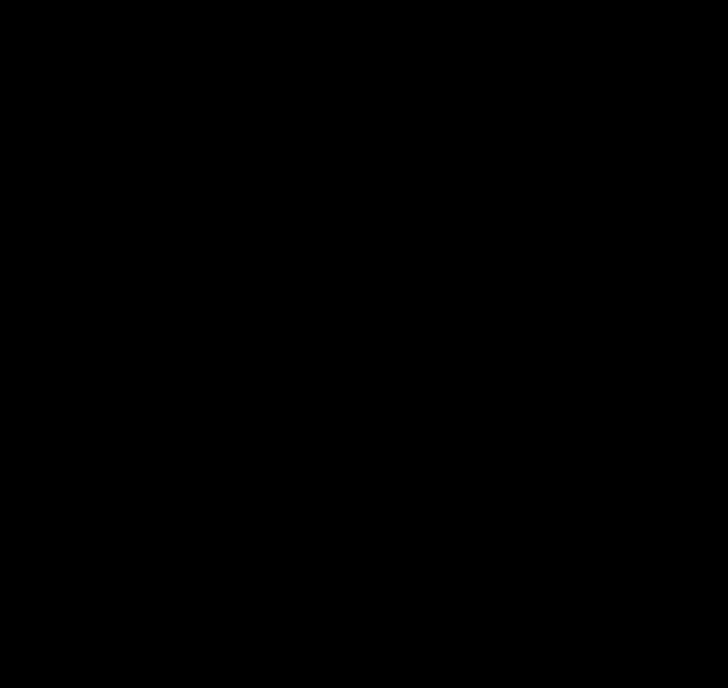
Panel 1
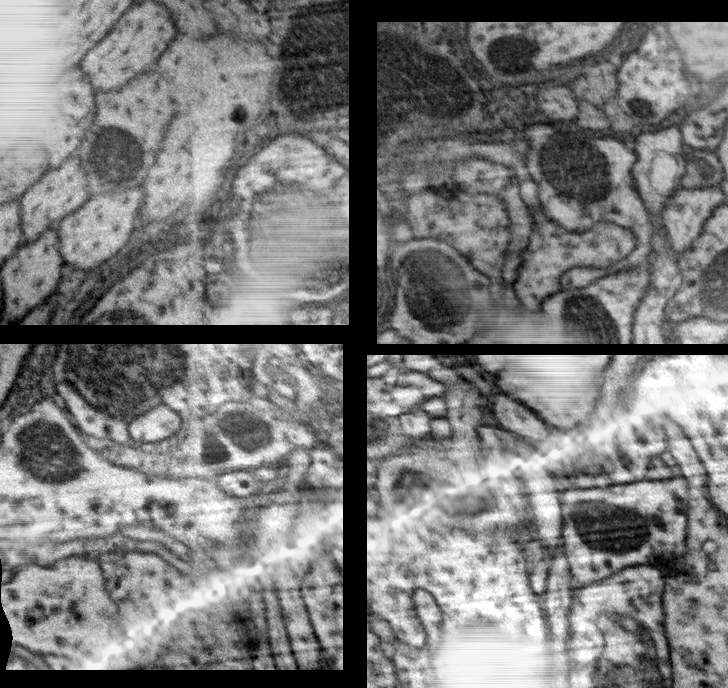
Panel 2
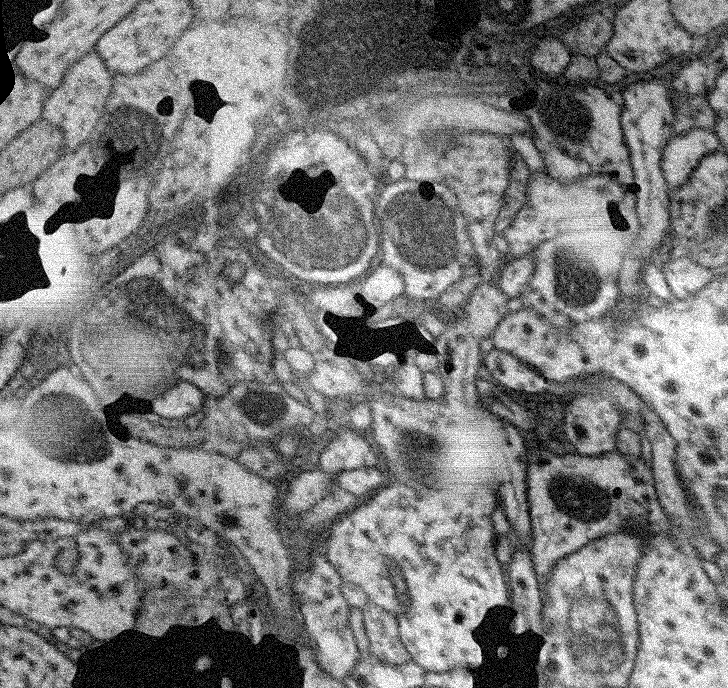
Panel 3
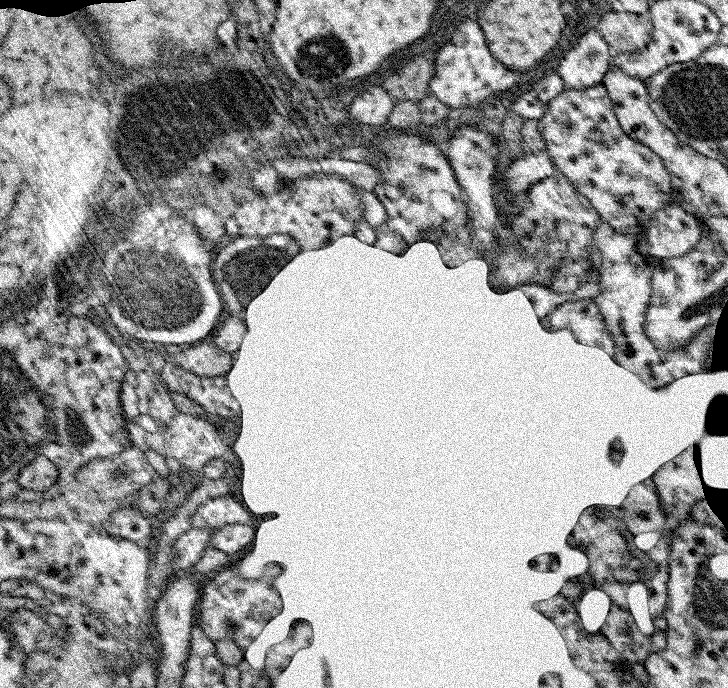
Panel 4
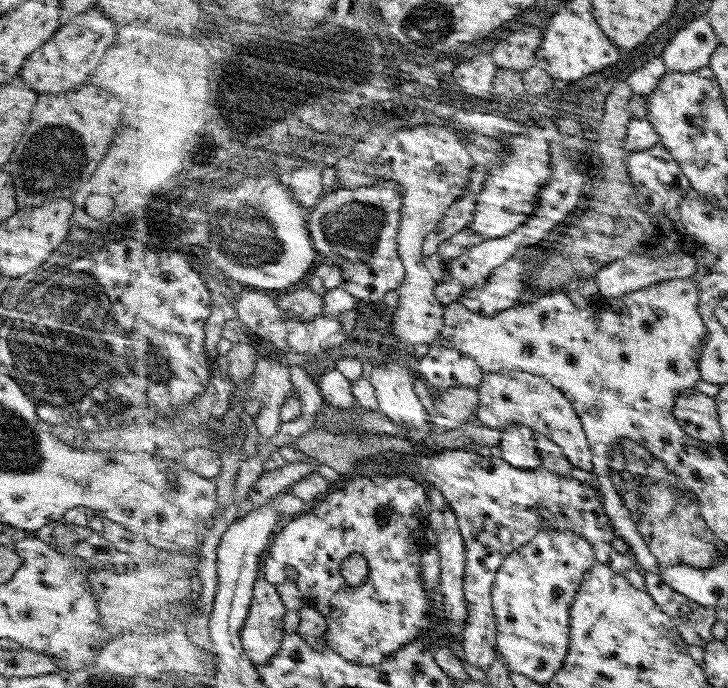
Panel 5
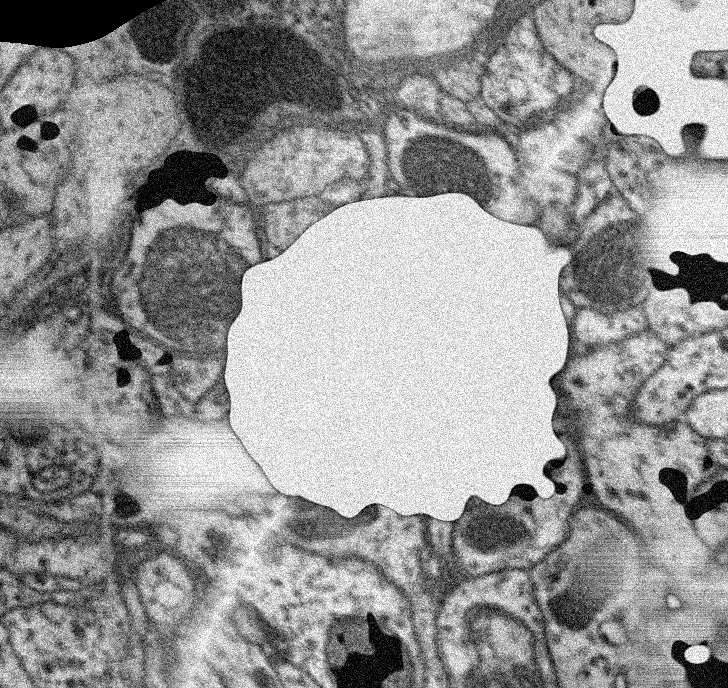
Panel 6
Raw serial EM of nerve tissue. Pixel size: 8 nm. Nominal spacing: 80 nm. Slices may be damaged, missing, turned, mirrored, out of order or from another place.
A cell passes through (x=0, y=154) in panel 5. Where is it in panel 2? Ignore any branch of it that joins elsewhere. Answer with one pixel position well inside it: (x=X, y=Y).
(x=64, y=111)

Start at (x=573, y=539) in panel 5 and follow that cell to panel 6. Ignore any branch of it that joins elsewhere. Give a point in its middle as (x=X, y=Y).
(x=492, y=636)

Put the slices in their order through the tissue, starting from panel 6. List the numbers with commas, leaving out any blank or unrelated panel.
6, 2, 3, 4, 5

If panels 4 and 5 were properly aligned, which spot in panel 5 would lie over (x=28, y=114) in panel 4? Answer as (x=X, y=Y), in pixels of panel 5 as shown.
(x=134, y=46)

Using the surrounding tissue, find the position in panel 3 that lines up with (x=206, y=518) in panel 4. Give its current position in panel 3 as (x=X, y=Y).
(x=346, y=458)

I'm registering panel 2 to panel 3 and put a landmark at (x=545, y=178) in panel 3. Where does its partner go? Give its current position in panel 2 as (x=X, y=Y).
(x=556, y=233)

